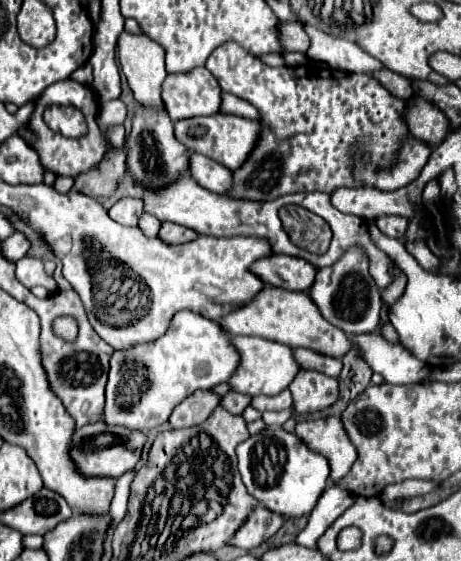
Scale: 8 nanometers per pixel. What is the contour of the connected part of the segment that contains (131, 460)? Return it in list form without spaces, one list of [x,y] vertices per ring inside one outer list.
[[[103,421],[77,427],[71,437],[71,461],[81,475],[87,477],[111,477],[117,479],[125,471],[133,469],[141,457],[145,435],[141,431],[129,431],[125,427],[109,427]]]

